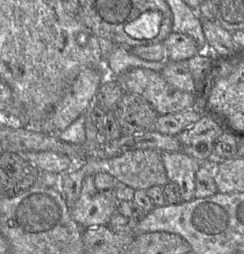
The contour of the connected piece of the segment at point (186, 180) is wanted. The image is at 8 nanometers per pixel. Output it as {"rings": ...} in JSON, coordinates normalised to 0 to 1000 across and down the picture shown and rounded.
{"rings":[[[656,598],[684,701],[734,732],[754,795],[795,780],[799,685],[820,638],[766,606],[738,598]]]}

